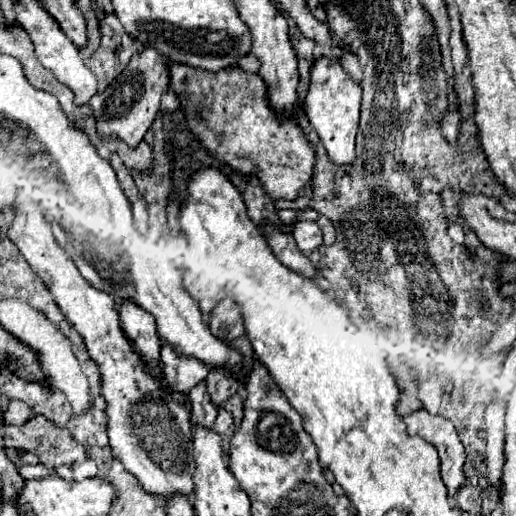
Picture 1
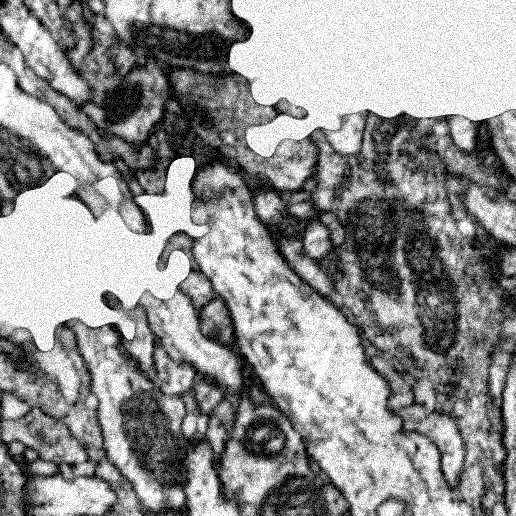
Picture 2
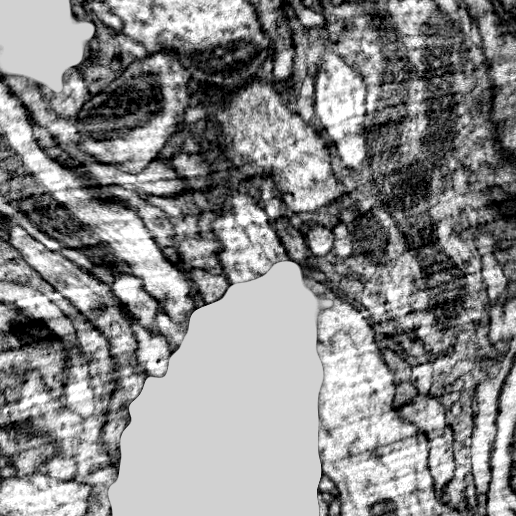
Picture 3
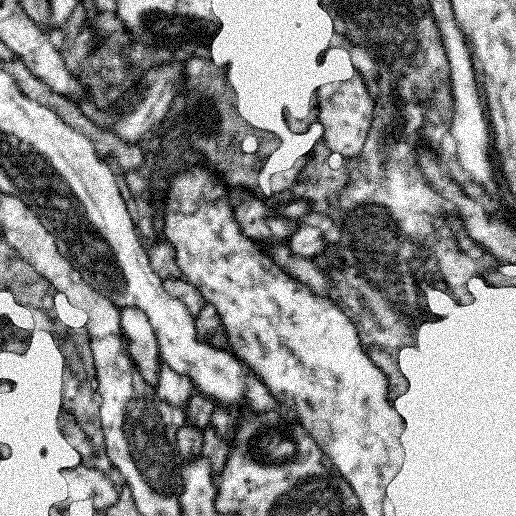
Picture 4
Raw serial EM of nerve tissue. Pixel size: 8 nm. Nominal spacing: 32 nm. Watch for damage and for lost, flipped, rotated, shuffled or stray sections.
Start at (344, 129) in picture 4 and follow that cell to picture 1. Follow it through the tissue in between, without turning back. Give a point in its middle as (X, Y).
(333, 105)

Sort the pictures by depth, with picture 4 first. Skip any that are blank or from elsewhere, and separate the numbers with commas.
4, 2, 1, 3

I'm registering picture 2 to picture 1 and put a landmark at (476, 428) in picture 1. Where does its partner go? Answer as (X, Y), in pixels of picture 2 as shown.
(476, 421)

